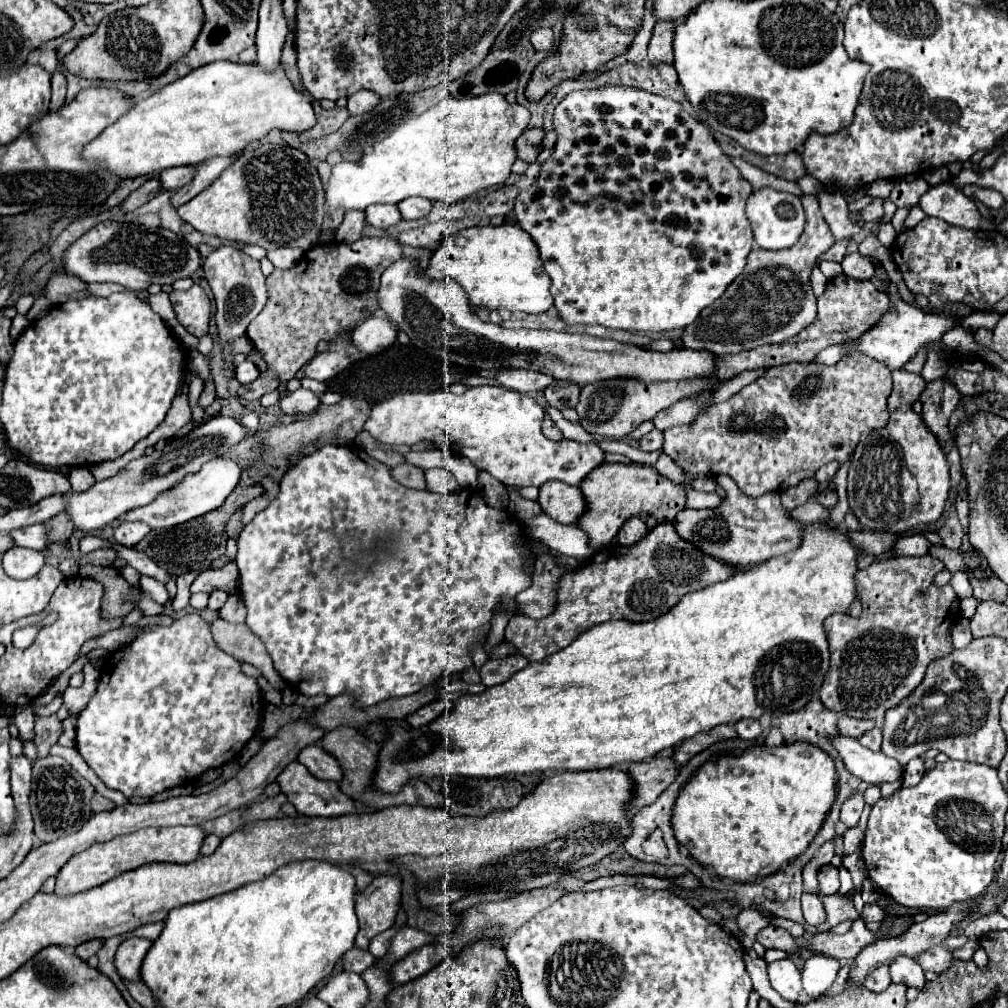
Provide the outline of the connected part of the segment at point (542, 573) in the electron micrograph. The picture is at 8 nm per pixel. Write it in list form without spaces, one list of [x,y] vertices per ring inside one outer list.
[[[543,554],[533,564],[531,586],[515,596],[517,610],[515,614],[523,614],[529,618],[545,618],[555,608],[555,582],[565,574],[557,566],[557,562]]]

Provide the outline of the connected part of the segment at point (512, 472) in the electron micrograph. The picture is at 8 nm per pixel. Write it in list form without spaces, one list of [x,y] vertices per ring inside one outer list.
[[[477,386],[457,396],[443,392],[403,392],[375,404],[363,430],[389,446],[413,446],[421,440],[449,448],[451,454],[469,458],[479,470],[487,470],[505,486],[543,486],[547,480],[561,480],[579,486],[581,480],[605,460],[597,444],[573,440],[551,442],[541,432],[543,408],[527,394],[503,386]]]

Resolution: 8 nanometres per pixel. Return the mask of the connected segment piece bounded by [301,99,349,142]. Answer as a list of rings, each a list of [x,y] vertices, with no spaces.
[[[313,100],[313,108],[317,119],[317,126],[311,128],[309,132],[301,134],[301,142],[311,142],[317,140],[325,134],[331,134],[343,126],[343,122],[349,118],[349,112],[345,108],[333,108],[333,110],[323,110],[320,101]]]

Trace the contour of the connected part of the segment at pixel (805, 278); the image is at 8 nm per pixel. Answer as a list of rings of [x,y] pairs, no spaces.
[[[801,194],[801,204],[807,204],[807,226],[803,232],[803,238],[787,250],[777,250],[777,252],[767,252],[767,250],[751,250],[747,256],[747,266],[745,270],[729,284],[727,292],[715,300],[711,306],[707,306],[707,310],[703,310],[703,314],[699,314],[699,318],[683,332],[683,346],[687,348],[707,348],[707,350],[715,350],[717,354],[739,354],[745,350],[753,350],[755,346],[761,344],[779,344],[785,342],[793,336],[797,336],[805,326],[809,326],[815,316],[817,316],[817,298],[813,294],[811,288],[811,270],[813,266],[819,262],[819,258],[835,244],[835,238],[825,222],[825,218],[821,216],[819,210],[819,202],[815,196],[811,194]]]

